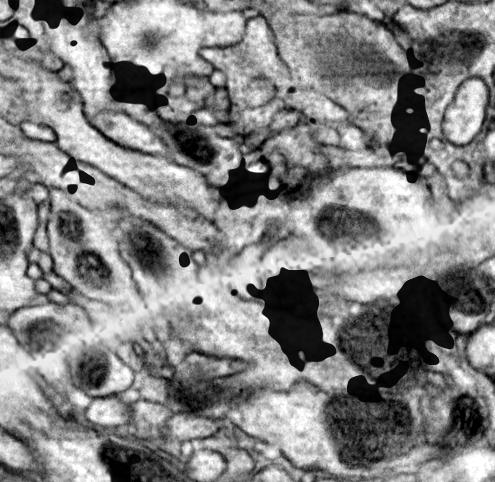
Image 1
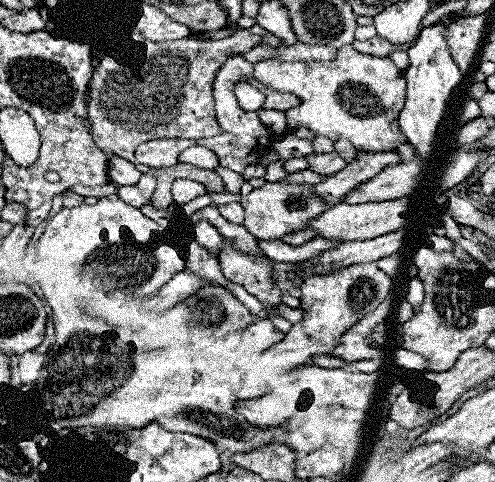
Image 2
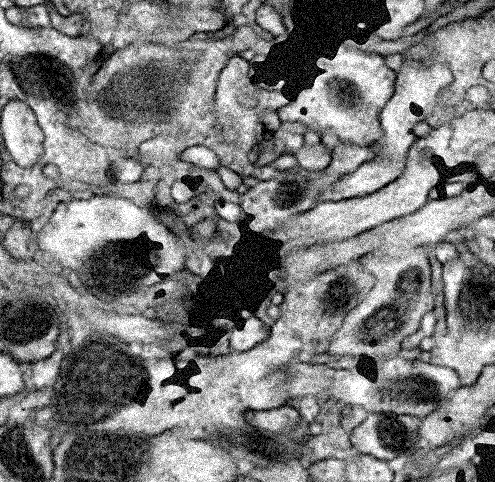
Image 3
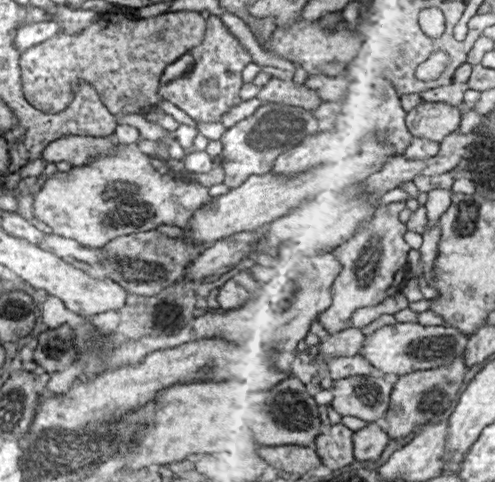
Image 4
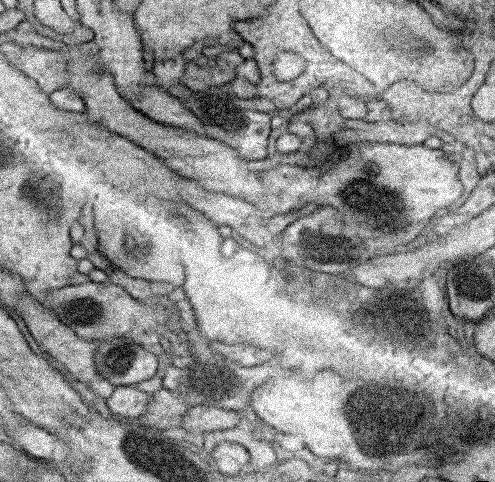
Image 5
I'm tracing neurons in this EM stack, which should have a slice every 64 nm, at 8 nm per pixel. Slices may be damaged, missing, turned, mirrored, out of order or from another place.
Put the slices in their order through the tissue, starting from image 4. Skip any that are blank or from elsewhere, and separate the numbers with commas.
4, 5, 1, 3, 2

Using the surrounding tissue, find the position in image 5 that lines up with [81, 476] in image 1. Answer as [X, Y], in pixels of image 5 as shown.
[103, 464]

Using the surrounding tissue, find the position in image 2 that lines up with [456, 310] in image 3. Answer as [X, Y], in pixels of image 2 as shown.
[435, 297]

